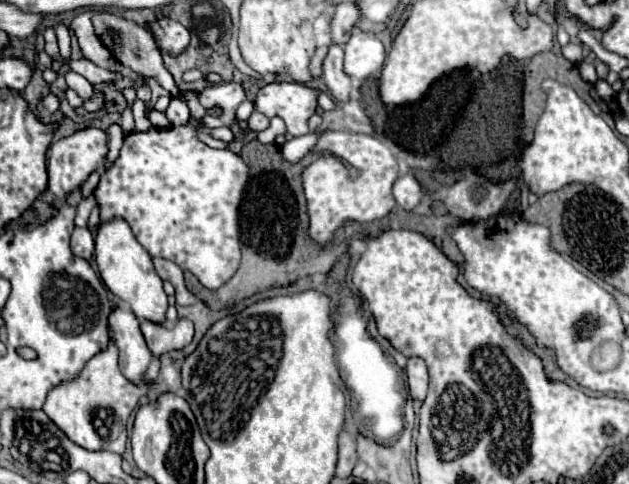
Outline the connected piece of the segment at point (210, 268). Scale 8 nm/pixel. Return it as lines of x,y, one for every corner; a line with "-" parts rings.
197,121
189,125
173,127
171,131
151,129
149,133
129,133
123,139
121,157
115,165
101,175
99,187
95,189
97,203
101,207
101,221
121,217
133,229
137,241
153,257
163,257
177,263
183,271
191,271
201,285
219,289
227,283
239,267
239,203
247,185
249,171
245,161
227,151
211,149
197,139

